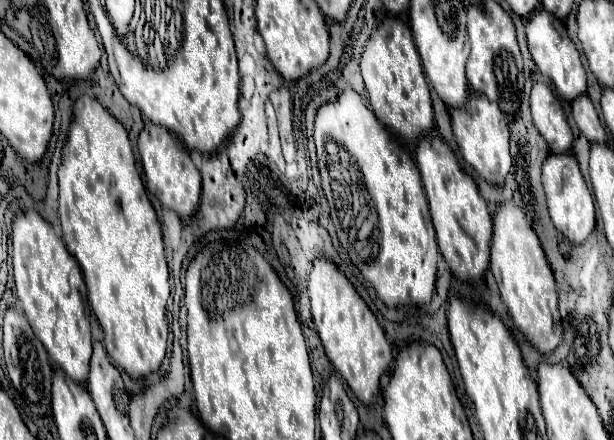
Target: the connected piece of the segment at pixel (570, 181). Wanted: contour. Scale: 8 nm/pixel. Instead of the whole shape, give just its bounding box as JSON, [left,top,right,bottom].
[542,153,596,243]

